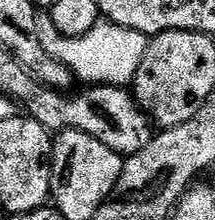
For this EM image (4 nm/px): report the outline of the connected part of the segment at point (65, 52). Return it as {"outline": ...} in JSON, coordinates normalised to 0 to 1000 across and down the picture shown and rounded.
{"outline":[[[465,95],[391,168],[367,177],[256,173],[242,245],[256,268],[312,286],[367,364],[405,359],[419,386],[586,386],[619,364],[651,277],[670,277],[684,164],[507,95]]]}

